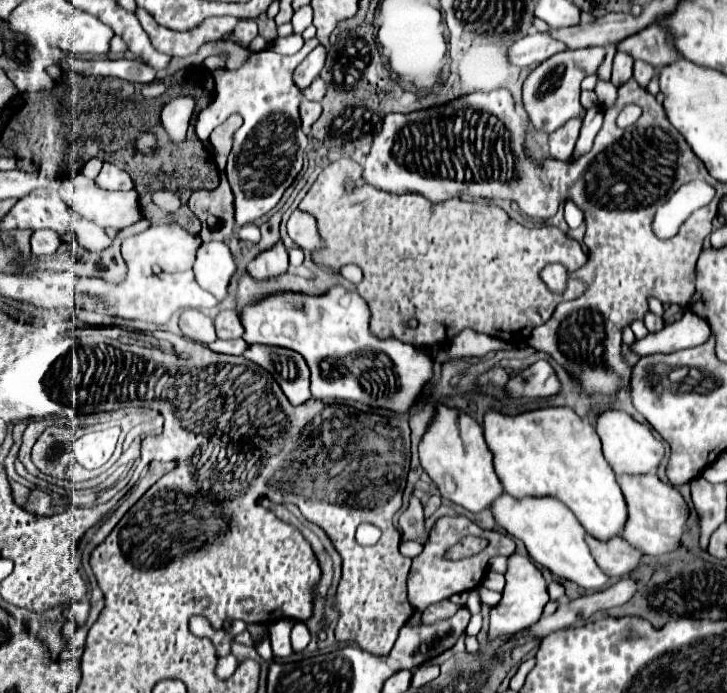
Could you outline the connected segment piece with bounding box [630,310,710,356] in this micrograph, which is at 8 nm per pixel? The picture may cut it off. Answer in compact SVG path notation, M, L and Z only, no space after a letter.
M686 310L678 322L664 326L660 332L650 332L648 336L634 340L630 352L634 352L636 356L648 356L656 352L668 354L668 352L700 346L708 338L710 338L710 326L702 318Z

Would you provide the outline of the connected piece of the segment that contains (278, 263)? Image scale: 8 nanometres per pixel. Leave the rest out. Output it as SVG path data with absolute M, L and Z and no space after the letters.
M276 242L272 248L260 252L256 258L248 262L248 270L254 278L266 280L280 272L288 270L288 252L282 242Z

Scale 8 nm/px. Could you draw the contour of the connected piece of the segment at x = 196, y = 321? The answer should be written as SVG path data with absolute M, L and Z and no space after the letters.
M184 310L180 314L178 326L182 330L182 334L194 342L200 344L210 344L216 340L216 332L214 332L214 320L206 314L202 314L200 310Z

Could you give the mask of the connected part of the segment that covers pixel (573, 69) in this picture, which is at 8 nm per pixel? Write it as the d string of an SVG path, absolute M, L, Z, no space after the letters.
M586 48L586 50L566 50L554 54L544 60L524 82L524 108L534 124L534 128L542 128L550 132L550 128L560 128L572 118L584 118L585 110L580 106L580 82L596 74L600 64L604 62L604 48Z

